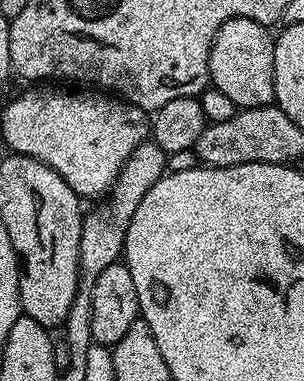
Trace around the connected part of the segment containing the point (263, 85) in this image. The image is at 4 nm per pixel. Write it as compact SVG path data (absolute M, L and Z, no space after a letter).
M242 17L227 19L227 23L223 23L223 27L219 27L217 34L212 37L209 47L207 77L210 77L208 80L212 88L223 91L223 95L227 95L238 109L274 104L274 40L274 34L266 26L255 23L251 19Z

